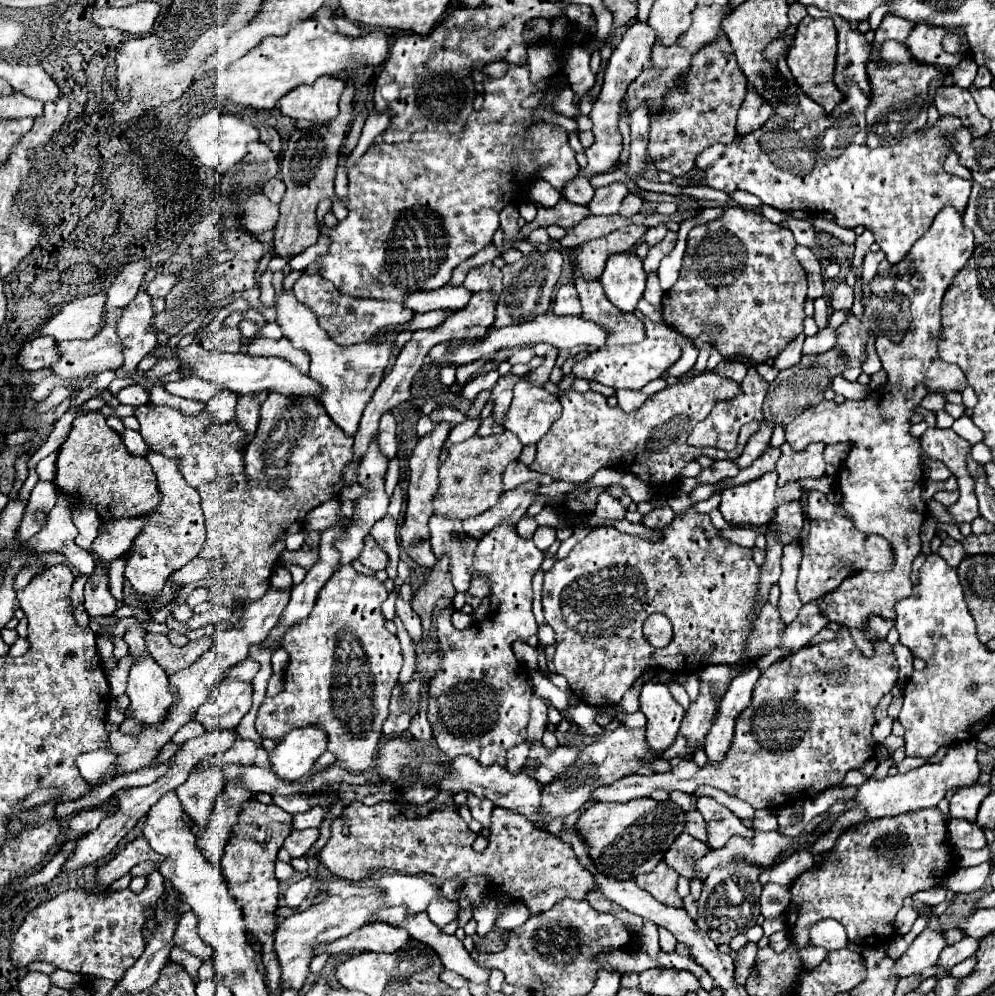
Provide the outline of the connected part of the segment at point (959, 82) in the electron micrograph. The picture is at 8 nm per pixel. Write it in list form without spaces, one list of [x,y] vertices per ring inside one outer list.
[[[972,56],[964,58],[964,60],[958,64],[958,68],[952,70],[954,86],[958,86],[958,88],[968,88],[968,86],[974,82],[976,72],[978,72],[978,66],[976,66],[976,62],[972,60]]]

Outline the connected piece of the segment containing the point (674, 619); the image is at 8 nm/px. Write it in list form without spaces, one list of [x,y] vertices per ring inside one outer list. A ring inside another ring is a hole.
[[[688,510],[684,516],[662,530],[664,540],[648,542],[618,532],[612,526],[594,528],[582,542],[574,546],[568,558],[558,560],[552,570],[544,574],[542,604],[544,616],[556,632],[554,666],[562,674],[572,694],[594,708],[618,704],[634,680],[648,668],[670,670],[674,674],[694,674],[710,664],[736,664],[748,648],[748,656],[766,654],[780,644],[782,620],[774,606],[766,604],[764,610],[754,616],[752,604],[758,584],[758,566],[752,560],[752,550],[722,542],[718,530],[712,526],[708,514],[696,514]],[[648,568],[656,568],[656,584],[648,576]],[[654,614],[666,614],[674,626],[674,638],[666,648],[654,648],[642,636],[644,620]]]

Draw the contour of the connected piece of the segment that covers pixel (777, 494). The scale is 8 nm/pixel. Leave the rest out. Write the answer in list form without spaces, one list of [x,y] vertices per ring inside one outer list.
[[[770,472],[768,476],[762,476],[760,480],[752,480],[748,484],[724,490],[722,492],[722,502],[720,502],[720,512],[722,512],[724,520],[728,520],[736,526],[764,526],[772,520],[774,510],[778,506],[782,506],[786,502],[792,502],[792,500],[800,500],[800,496],[802,496],[800,482],[786,484],[784,488],[778,488],[776,482],[778,482],[776,472]]]

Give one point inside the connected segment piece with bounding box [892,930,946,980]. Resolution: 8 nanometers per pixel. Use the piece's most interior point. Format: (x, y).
(924, 951)

